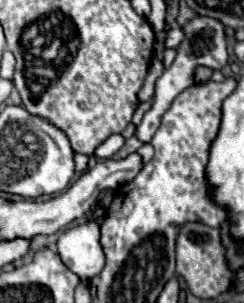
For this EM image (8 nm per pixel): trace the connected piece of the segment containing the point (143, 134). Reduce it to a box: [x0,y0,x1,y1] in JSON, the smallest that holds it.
[136,16,228,144]

